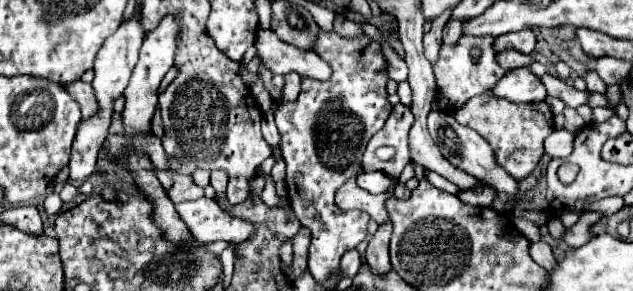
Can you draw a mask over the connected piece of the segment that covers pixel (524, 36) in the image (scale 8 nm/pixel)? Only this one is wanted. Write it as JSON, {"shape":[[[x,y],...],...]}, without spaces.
{"shape":[[[523,28],[519,32],[509,32],[509,34],[497,36],[495,38],[495,52],[507,50],[507,48],[513,48],[513,50],[523,52],[523,54],[531,54],[533,48],[535,48],[535,34],[533,34],[533,30]]]}

